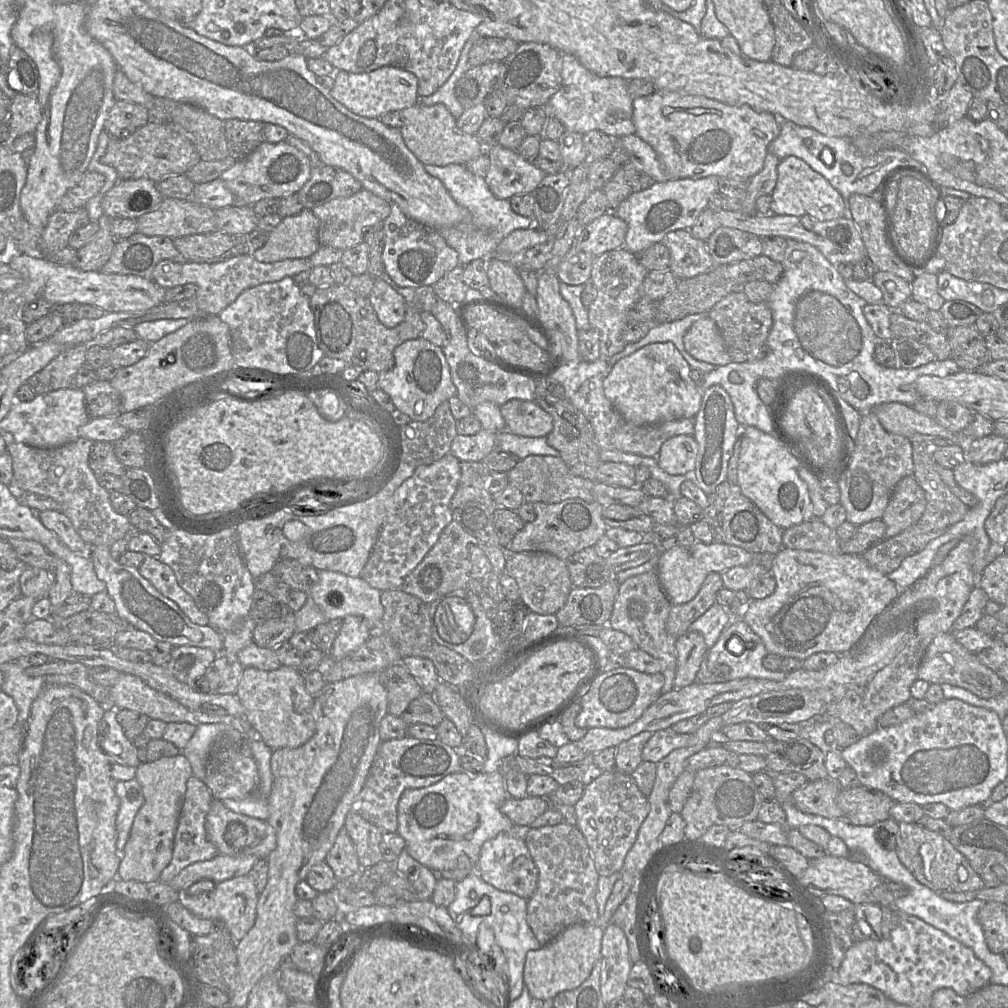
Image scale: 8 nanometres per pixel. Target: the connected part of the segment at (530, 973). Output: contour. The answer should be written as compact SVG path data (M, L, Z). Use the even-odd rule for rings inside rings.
M577 923L564 929L549 944L526 954L523 980L535 1002L553 1000L560 992L576 989L591 974L595 963L602 959L601 941L604 927L598 923Z

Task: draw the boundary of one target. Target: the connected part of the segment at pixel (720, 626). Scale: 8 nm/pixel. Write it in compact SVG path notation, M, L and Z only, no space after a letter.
M715 602L704 614L690 624L688 631L701 633L707 648L710 649L718 640L722 630L735 620L736 617L725 607Z

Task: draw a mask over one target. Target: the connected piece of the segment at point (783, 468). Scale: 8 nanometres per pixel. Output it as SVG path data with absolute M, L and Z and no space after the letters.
M746 426L740 433L738 486L775 525L790 528L813 517L812 503L806 483L799 477L796 458L772 433Z

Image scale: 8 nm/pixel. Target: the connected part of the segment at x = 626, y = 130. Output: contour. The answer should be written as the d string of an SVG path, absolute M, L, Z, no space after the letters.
M562 54L561 78L561 87L544 106L547 117L557 118L565 130L582 135L598 130L616 139L635 133L633 98L627 91L627 80L597 76L571 54Z

